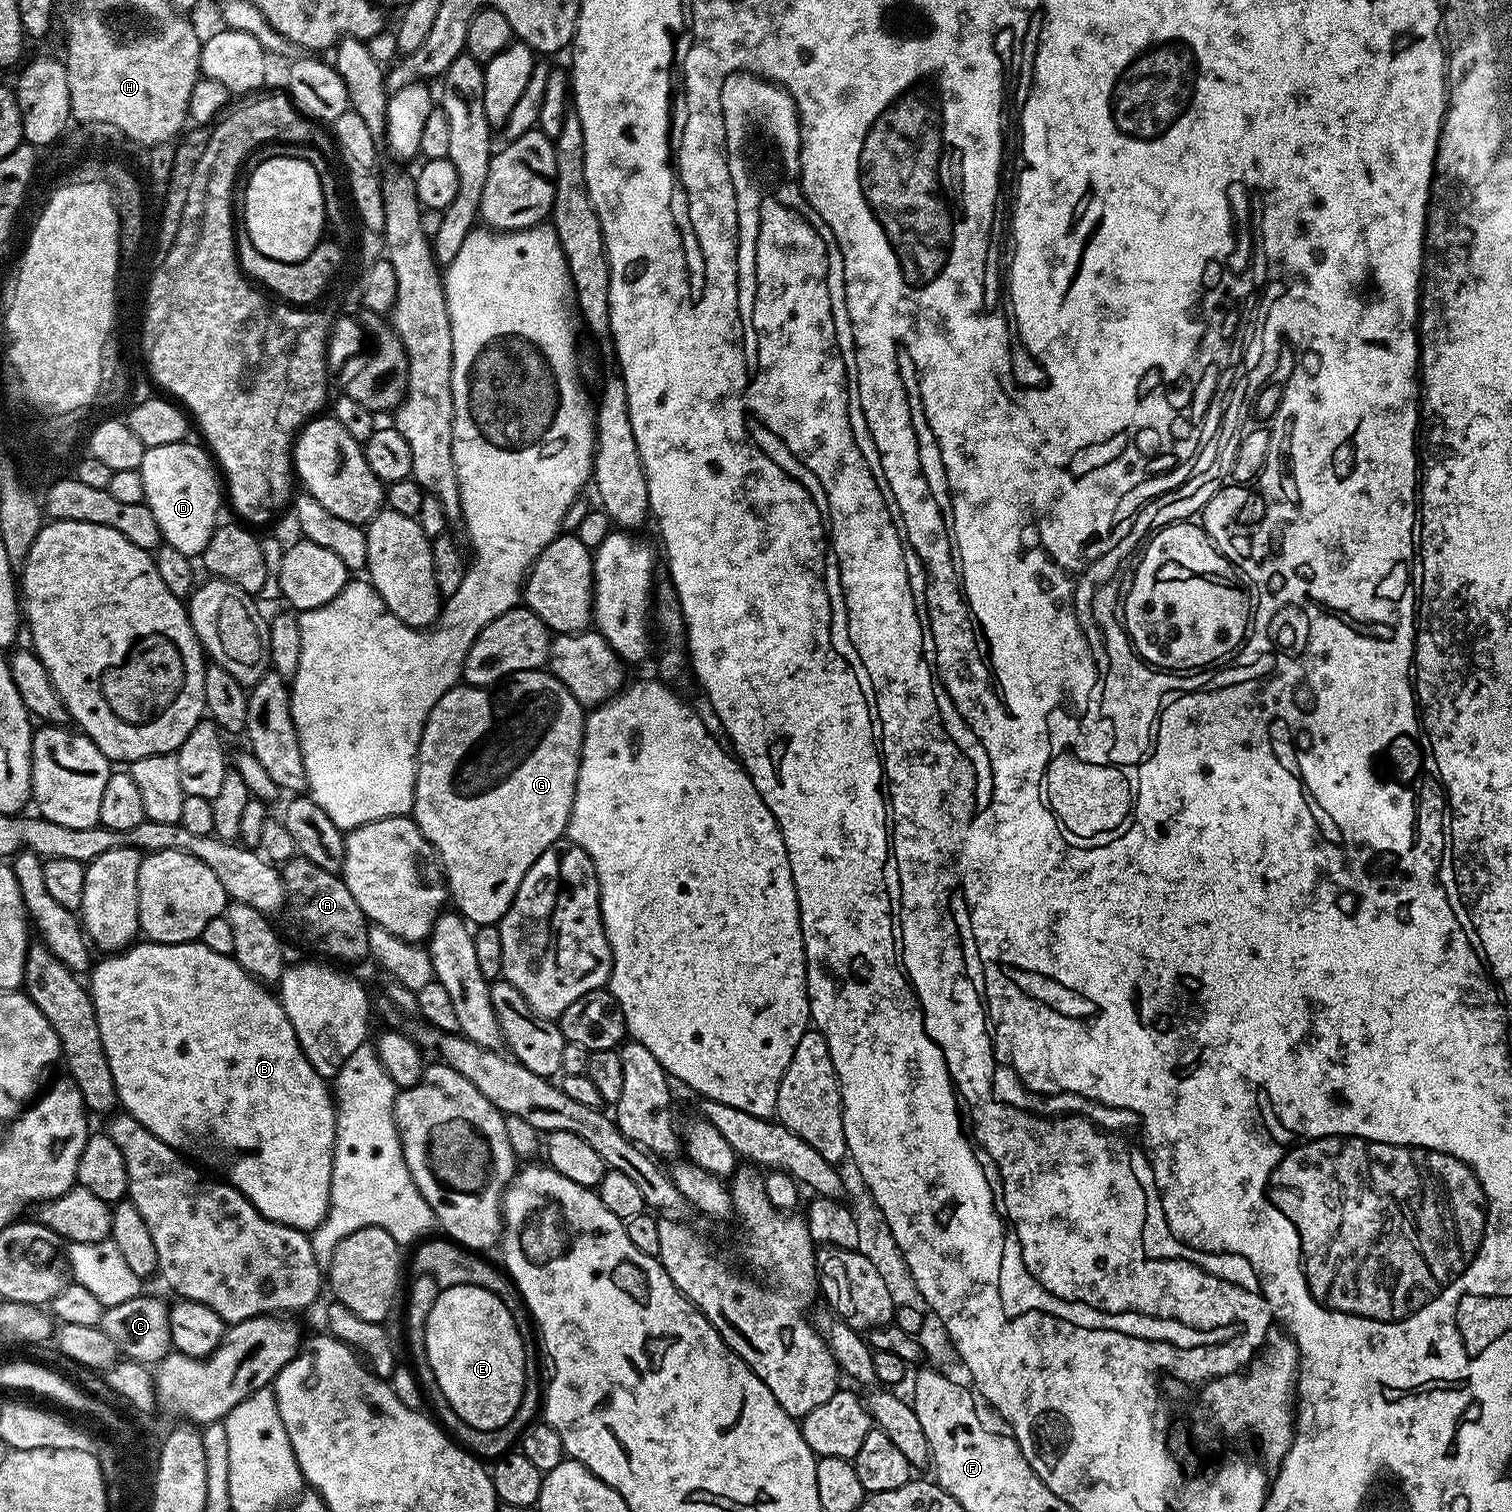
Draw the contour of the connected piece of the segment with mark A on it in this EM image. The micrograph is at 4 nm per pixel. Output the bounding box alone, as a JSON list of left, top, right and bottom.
[282,855,370,964]

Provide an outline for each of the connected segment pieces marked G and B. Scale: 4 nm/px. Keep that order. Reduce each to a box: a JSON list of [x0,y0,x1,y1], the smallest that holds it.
[[411,668,585,925],[90,943,336,1233]]

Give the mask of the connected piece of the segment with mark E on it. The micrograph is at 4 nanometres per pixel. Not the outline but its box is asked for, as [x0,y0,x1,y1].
[424,1286,530,1432]

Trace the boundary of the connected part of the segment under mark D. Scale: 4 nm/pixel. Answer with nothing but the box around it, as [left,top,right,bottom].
[138,443,222,558]

